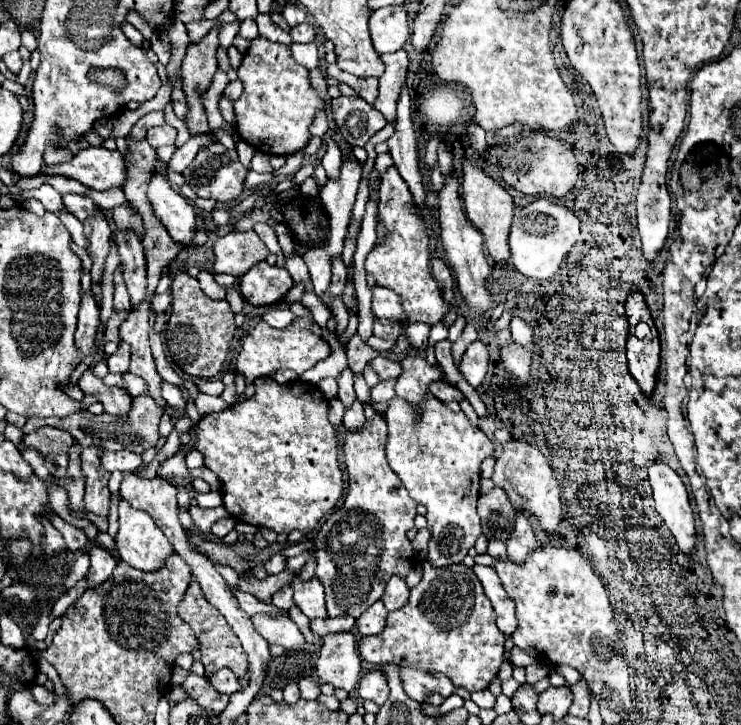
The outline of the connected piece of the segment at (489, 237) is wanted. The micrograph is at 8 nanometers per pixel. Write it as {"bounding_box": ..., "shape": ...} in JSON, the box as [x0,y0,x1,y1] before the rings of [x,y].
{"bounding_box":[462,162,514,264],"shape":[[[464,162],[464,176],[462,176],[462,198],[464,208],[470,218],[470,222],[482,232],[488,254],[494,258],[496,264],[508,264],[510,262],[510,246],[508,246],[508,234],[512,226],[514,216],[514,202],[512,196],[504,190],[504,186],[496,180],[492,180],[484,170],[480,170],[474,162]]]}

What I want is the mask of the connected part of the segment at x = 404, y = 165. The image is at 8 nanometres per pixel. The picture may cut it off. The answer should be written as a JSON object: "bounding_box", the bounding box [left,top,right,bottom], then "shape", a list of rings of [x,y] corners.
{"bounding_box":[388,88,426,208],"shape":[[[408,88],[402,90],[400,102],[398,102],[398,118],[396,118],[396,132],[388,140],[390,154],[394,158],[394,166],[404,178],[404,182],[410,188],[410,194],[414,198],[414,204],[418,208],[424,208],[426,204],[426,190],[420,176],[420,162],[416,152],[416,136],[410,120],[410,96]]]}

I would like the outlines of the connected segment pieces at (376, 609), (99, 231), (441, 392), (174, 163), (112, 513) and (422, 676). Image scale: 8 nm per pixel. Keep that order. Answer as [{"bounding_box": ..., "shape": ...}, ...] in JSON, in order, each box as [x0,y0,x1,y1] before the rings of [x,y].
[{"bounding_box":[356,602,388,636],"shape":[[[382,602],[372,604],[372,606],[358,618],[358,622],[356,622],[358,632],[360,632],[362,636],[370,636],[370,634],[382,632],[382,628],[386,626],[386,616],[388,616],[388,612],[386,612],[386,608],[384,608]]]},{"bounding_box":[84,212,110,280],"shape":[[[94,212],[90,220],[84,220],[84,232],[90,242],[90,258],[92,258],[92,280],[102,278],[104,270],[104,260],[110,250],[110,228],[102,212]]]},{"bounding_box":[430,382,464,402],"shape":[[[434,382],[434,384],[430,384],[430,394],[434,394],[440,402],[462,402],[464,400],[464,396],[462,396],[462,392],[456,388],[456,386],[452,386],[452,384],[446,384],[446,382]]]},{"bounding_box":[168,134,214,172],"shape":[[[210,134],[192,136],[182,148],[178,148],[178,150],[174,152],[174,156],[172,156],[172,160],[170,160],[168,166],[170,166],[172,170],[176,170],[176,172],[184,172],[184,168],[196,158],[196,154],[198,154],[202,148],[210,146],[210,144],[214,144],[214,138],[212,138]]]},{"bounding_box":[108,496,121,538],"shape":[[[111,496],[111,506],[109,506],[109,514],[108,514],[108,534],[115,538],[117,533],[118,533],[118,529],[119,529],[119,525],[118,525],[118,504],[119,501],[121,500],[120,496]]]},{"bounding_box":[402,668,454,703],"shape":[[[402,668],[402,682],[408,696],[419,703],[427,703],[427,695],[430,692],[438,692],[444,698],[448,698],[454,692],[454,684],[438,672]]]}]

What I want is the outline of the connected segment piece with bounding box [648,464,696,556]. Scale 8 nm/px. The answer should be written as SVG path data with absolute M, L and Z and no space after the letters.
M654 464L648 470L650 484L654 490L654 502L658 514L664 518L680 552L694 556L696 552L696 526L694 512L688 500L688 492L680 476L666 464Z

